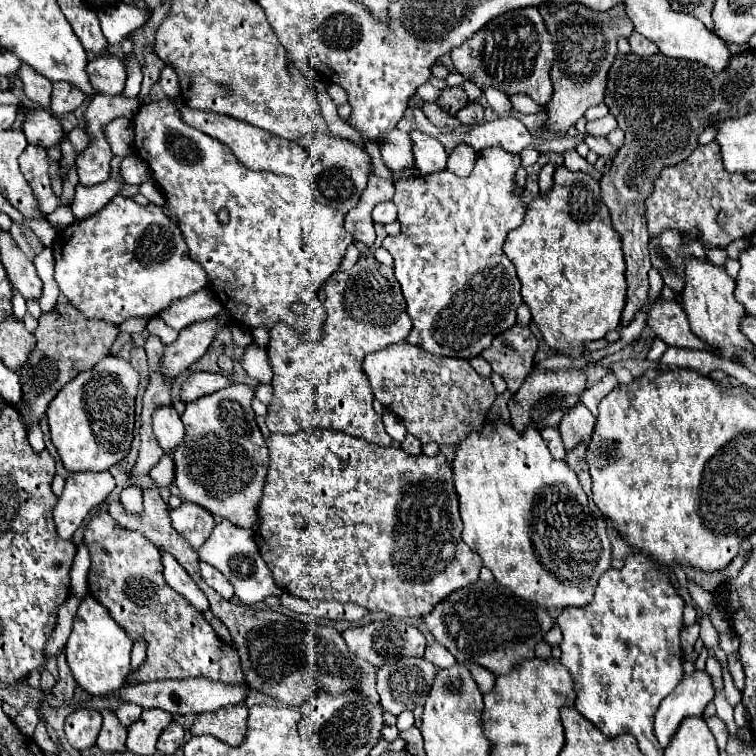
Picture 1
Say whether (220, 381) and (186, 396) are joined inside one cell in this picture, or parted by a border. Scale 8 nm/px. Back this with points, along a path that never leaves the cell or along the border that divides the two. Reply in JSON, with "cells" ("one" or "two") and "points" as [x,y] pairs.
{"cells":"one","points":[[193,384]]}

